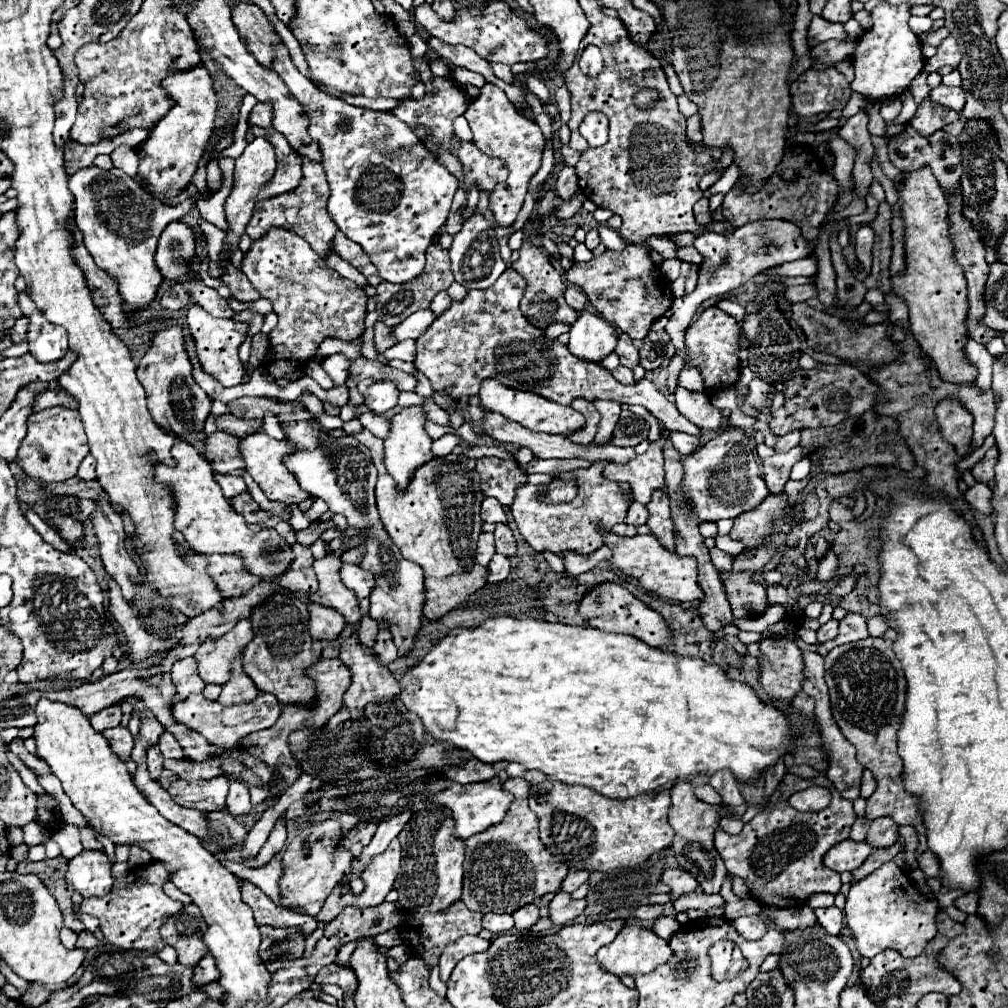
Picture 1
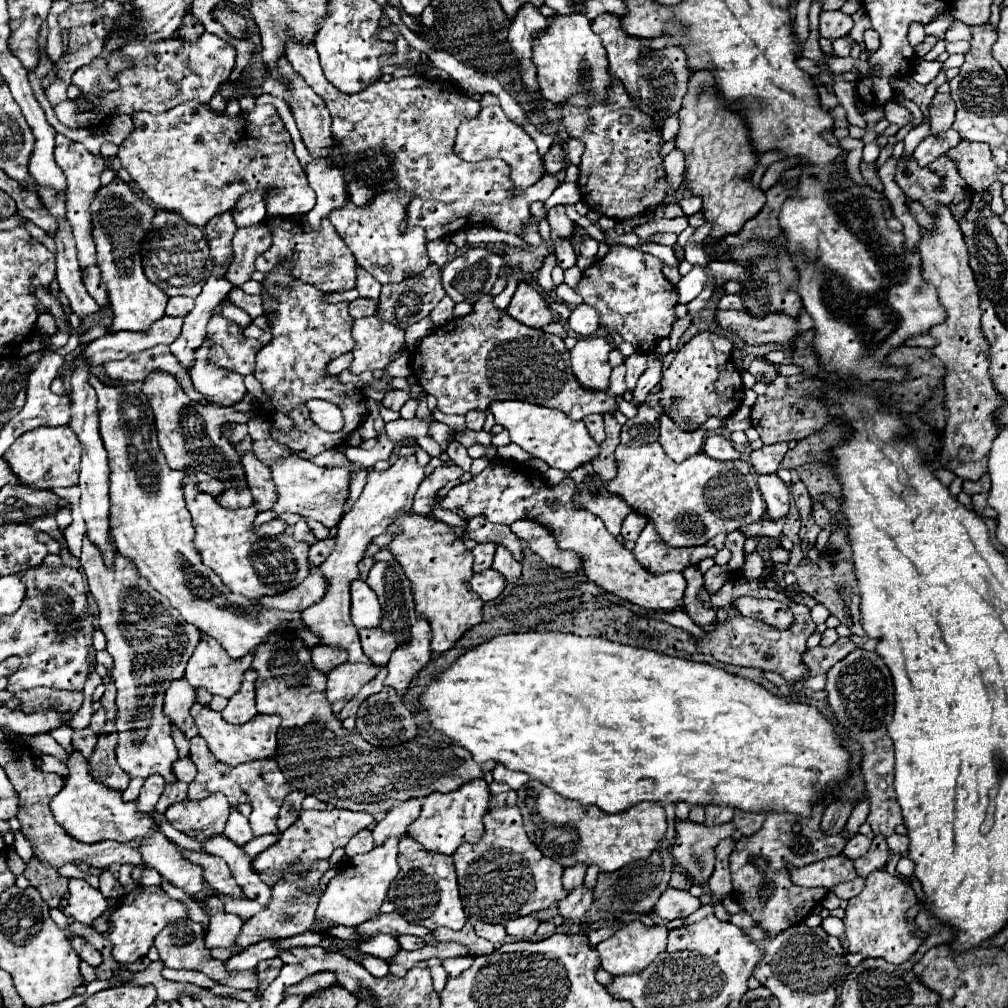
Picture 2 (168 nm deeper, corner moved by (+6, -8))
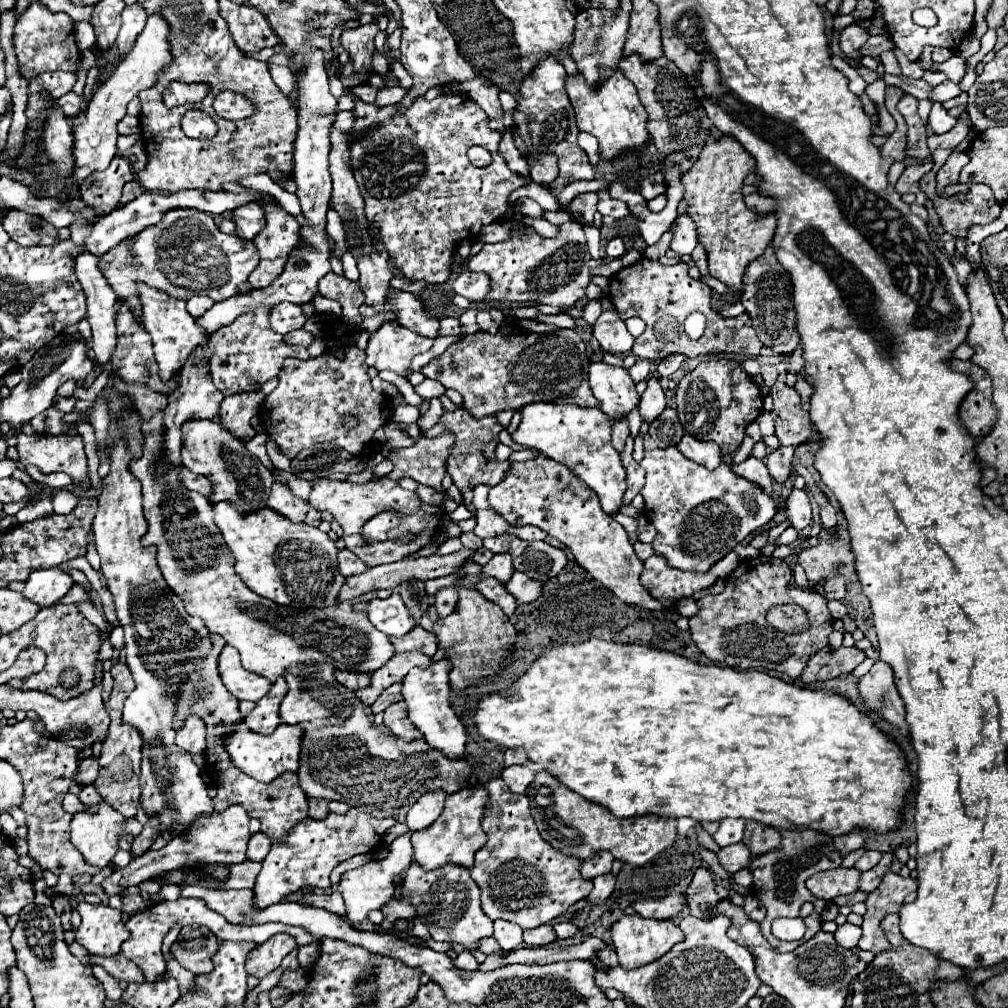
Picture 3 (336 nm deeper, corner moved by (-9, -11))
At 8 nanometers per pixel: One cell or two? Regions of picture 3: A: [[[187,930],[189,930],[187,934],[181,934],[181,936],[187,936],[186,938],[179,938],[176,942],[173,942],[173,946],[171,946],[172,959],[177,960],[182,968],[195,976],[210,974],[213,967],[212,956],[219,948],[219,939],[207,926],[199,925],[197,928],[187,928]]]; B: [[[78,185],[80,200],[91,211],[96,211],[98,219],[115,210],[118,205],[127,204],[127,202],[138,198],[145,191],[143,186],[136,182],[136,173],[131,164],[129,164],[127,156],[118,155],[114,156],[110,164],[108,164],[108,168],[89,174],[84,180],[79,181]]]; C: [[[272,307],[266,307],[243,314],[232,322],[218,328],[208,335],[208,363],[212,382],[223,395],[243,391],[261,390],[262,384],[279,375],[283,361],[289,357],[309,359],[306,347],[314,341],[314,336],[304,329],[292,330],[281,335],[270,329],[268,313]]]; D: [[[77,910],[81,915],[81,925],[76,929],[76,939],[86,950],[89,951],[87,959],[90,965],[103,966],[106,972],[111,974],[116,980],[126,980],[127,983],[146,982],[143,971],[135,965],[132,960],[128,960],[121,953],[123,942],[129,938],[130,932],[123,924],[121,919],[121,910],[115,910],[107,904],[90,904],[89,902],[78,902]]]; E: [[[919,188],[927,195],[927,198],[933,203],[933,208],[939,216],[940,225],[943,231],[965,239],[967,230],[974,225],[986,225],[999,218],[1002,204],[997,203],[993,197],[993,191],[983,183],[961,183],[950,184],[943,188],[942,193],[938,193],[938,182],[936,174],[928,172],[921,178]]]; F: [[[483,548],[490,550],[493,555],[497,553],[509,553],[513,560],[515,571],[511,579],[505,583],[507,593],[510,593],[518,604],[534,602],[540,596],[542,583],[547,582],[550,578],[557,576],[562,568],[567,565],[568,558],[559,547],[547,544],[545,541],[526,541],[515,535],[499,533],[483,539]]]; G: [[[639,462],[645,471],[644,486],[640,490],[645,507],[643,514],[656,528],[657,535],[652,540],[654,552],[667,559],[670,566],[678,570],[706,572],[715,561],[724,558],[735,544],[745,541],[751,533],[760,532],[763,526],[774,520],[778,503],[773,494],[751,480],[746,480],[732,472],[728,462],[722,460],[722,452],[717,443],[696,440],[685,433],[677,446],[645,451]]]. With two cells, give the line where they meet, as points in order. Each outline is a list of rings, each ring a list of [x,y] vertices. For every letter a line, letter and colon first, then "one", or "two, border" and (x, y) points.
A: one
B: two, border (135, 180), (131, 179), (122, 186), (119, 204)
C: two, border (283, 335), (282, 339), (286, 343), (300, 344), (305, 347)
D: two, border (120, 951), (112, 955), (89, 954)
E: one
F: two, border (515, 570), (524, 571), (541, 583)
G: two, border (675, 447), (689, 459), (709, 469), (713, 469), (724, 461)

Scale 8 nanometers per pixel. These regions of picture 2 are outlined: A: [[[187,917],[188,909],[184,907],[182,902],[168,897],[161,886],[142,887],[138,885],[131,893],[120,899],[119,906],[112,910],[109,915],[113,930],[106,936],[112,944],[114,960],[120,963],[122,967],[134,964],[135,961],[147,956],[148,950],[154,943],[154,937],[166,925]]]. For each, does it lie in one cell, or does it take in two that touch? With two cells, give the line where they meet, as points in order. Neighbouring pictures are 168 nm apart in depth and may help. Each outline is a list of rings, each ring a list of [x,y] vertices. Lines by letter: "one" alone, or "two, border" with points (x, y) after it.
A: one

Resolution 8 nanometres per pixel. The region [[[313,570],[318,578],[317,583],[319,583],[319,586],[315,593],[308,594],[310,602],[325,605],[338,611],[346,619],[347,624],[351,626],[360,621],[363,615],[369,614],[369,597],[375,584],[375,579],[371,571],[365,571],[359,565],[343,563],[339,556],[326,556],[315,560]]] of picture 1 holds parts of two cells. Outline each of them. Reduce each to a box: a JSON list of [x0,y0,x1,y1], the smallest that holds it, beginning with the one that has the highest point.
[[308,556,363,626],[339,562,375,615]]

